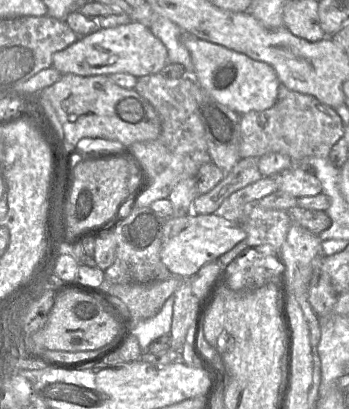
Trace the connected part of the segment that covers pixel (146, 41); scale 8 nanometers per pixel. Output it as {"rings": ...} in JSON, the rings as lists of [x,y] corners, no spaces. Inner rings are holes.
{"rings":[[[138,21],[113,28],[99,28],[84,35],[52,57],[52,67],[62,74],[80,76],[129,73],[135,77],[158,73],[167,63],[168,52],[162,41]]]}

